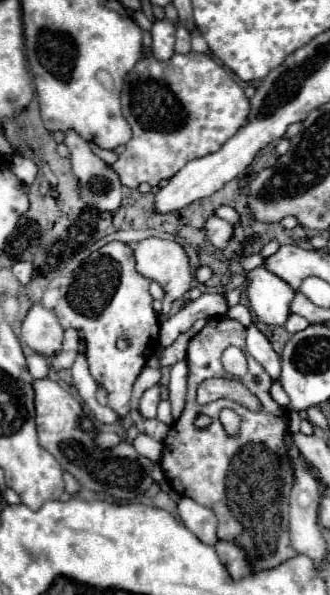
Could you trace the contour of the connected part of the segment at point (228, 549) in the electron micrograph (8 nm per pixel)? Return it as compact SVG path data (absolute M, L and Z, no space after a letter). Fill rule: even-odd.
M217 541L215 545L221 563L229 569L233 579L241 579L251 571L251 565L247 563L247 557L243 555L243 549L237 543L227 543L227 541ZM245 567L245 571L243 571Z

